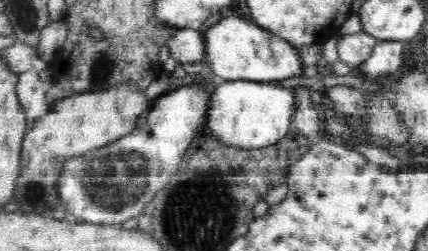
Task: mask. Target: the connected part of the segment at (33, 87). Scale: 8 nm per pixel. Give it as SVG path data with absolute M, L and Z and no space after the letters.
M32 69L18 74L16 93L29 130L35 120L47 115L51 110L51 105L47 102L49 87L51 85L41 81L39 74Z

